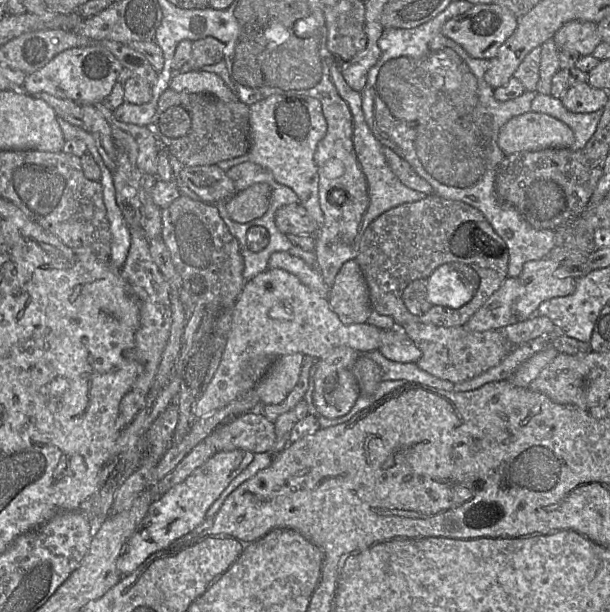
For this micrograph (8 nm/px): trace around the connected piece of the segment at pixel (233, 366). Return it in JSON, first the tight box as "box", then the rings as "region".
{"box":[193,269,382,419],"region":[[[270,269],[245,281],[235,302],[231,328],[220,364],[206,391],[193,409],[195,419],[221,409],[256,384],[243,378],[244,363],[257,355],[274,358],[301,353],[316,360],[337,347],[350,347],[361,354],[378,350],[382,329],[369,323],[344,324],[331,309],[327,298],[310,290],[295,275]]]}

